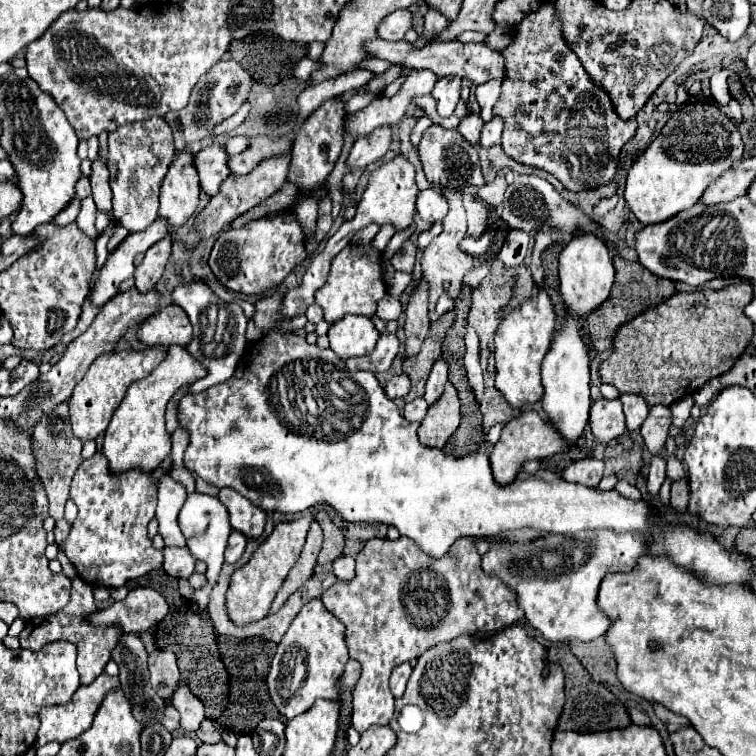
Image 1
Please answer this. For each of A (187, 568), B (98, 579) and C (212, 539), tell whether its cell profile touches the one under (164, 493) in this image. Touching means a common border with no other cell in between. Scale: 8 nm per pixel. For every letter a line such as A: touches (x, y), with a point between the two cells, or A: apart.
A: touches (175, 546)
B: touches (156, 496)
C: touches (178, 524)

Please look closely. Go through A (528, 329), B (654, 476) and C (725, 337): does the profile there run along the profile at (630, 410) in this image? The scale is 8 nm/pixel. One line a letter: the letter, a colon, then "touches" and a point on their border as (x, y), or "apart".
A: apart
B: apart
C: touches (637, 395)

